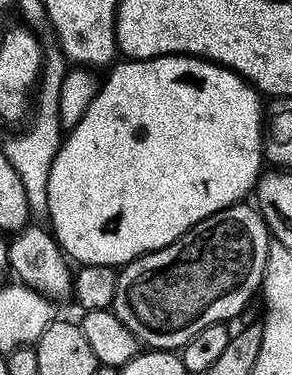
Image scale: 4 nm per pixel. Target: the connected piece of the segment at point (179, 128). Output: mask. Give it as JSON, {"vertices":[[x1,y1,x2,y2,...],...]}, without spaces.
{"vertices":[[165,54,161,58,119,62,109,70,114,69,105,80,103,78,97,95,83,112,82,119,75,124,73,130,64,135,59,152,51,164,51,176,47,180,47,218,48,221,53,221,51,233,56,238,58,246,74,263,77,261,77,264,87,266,120,268,143,254,170,246,175,239,183,236,207,216,248,199,245,197,248,194,250,197,254,193,257,180,263,173,263,98,240,74,227,66,218,66,215,62,183,54]]}

